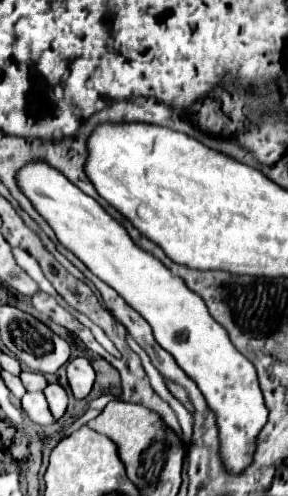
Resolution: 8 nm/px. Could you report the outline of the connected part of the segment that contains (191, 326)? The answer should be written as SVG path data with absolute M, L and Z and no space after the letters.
M29 162L19 170L17 182L37 212L55 230L59 242L73 250L95 276L119 292L119 296L151 324L159 346L171 352L177 364L197 382L209 408L215 410L221 456L227 470L239 474L239 470L247 468L255 450L255 438L267 422L267 408L251 362L231 346L227 330L211 318L203 298L189 290L183 278L173 274L151 252L139 248L127 230L111 218L99 202L83 194L75 184L63 178L63 174L55 172L55 168L45 162Z

